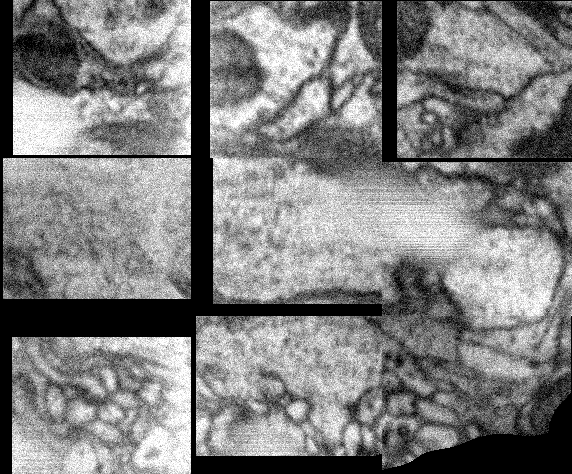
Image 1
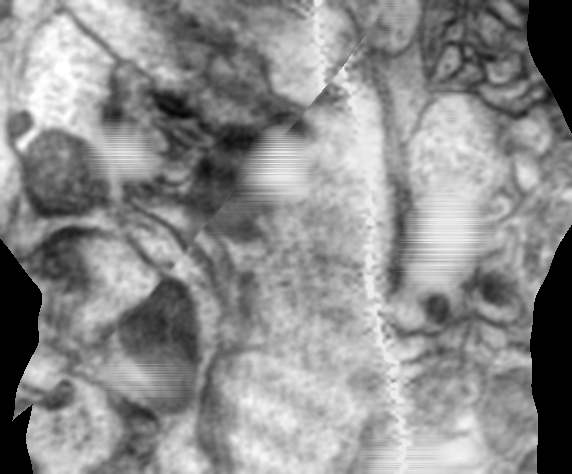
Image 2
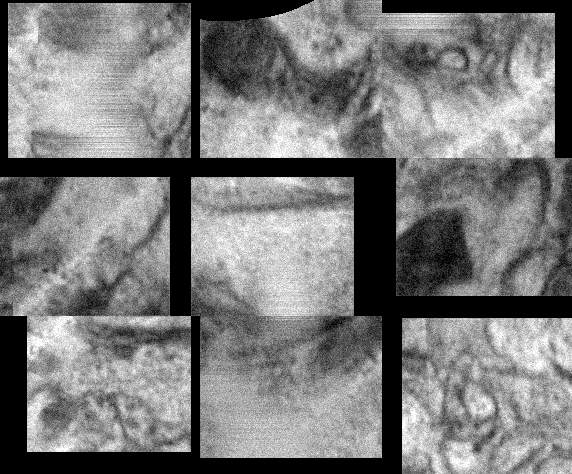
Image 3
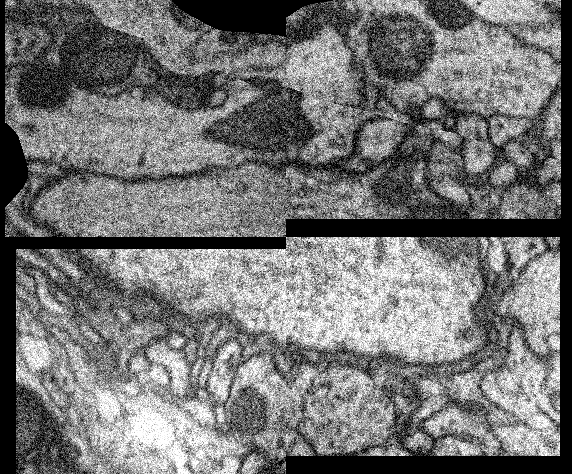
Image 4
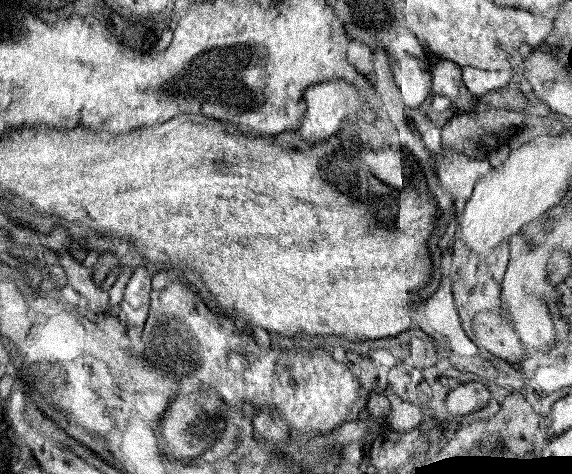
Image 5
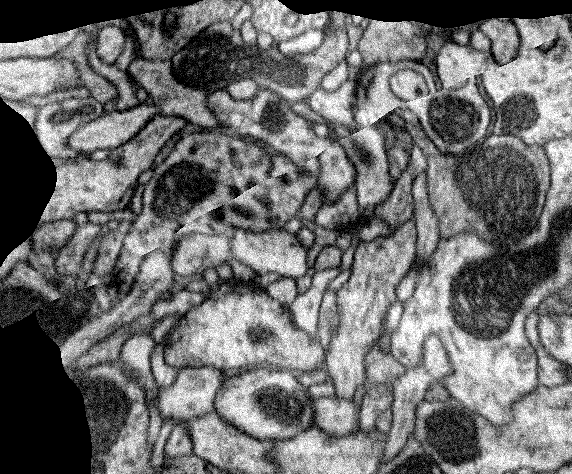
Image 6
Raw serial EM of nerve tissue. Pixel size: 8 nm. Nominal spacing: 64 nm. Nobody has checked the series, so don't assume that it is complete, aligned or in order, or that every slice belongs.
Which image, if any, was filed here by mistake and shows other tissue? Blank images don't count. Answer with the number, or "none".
6

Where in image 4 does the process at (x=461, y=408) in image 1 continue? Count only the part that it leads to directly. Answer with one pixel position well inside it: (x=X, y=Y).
(x=457, y=420)

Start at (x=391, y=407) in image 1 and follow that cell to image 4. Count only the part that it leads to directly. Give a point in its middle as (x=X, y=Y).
(x=418, y=443)

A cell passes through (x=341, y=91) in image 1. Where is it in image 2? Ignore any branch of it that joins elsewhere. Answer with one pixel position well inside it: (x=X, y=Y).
(x=135, y=216)

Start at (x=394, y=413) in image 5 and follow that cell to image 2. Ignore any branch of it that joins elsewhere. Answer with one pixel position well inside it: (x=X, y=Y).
(x=447, y=64)

